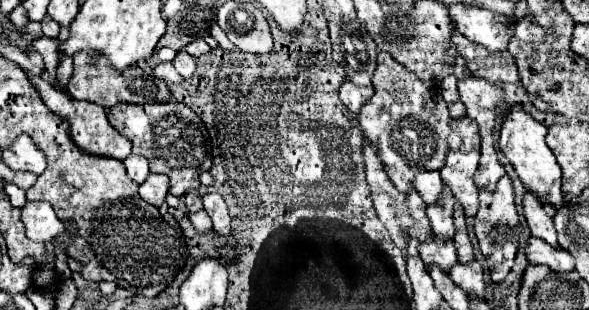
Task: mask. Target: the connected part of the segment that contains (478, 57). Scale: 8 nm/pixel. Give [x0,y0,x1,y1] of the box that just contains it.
[452,29,516,83]

